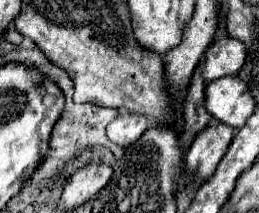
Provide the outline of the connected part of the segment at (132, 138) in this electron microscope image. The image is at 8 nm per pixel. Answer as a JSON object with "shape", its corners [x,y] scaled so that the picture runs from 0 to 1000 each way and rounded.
{"shape":[[[467,526],[421,592],[413,592],[413,638],[436,676],[467,695],[498,695],[552,638],[552,620],[575,601],[575,563],[537,535],[498,535]]]}

